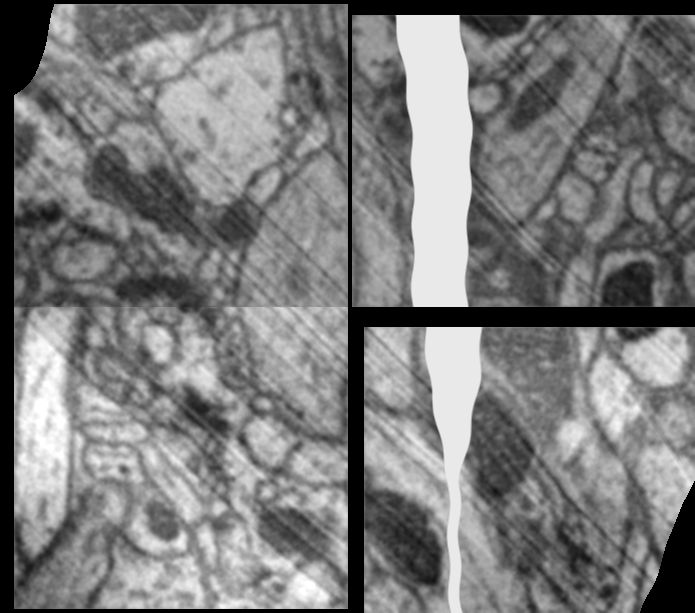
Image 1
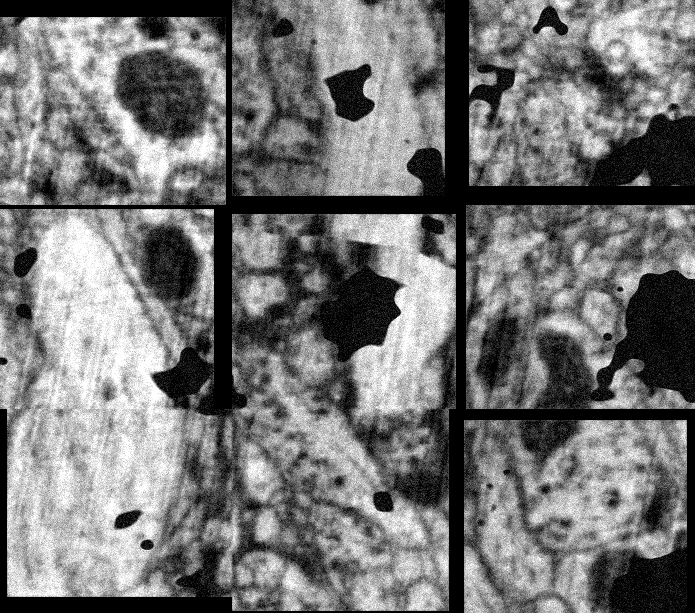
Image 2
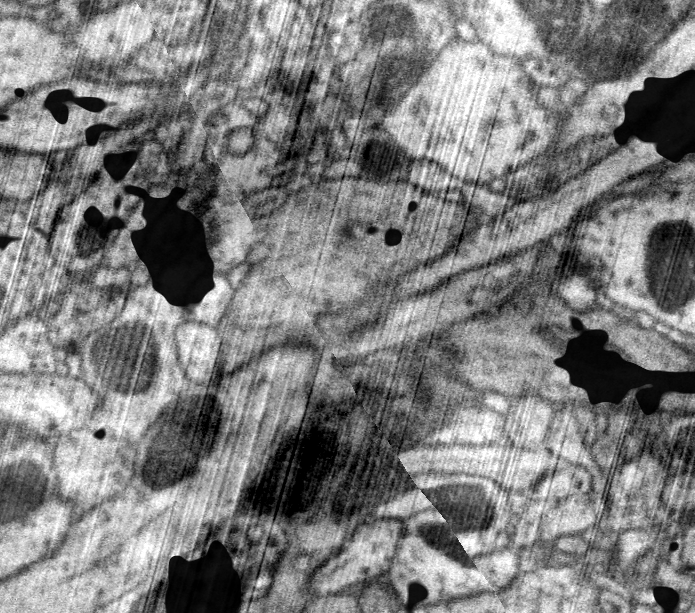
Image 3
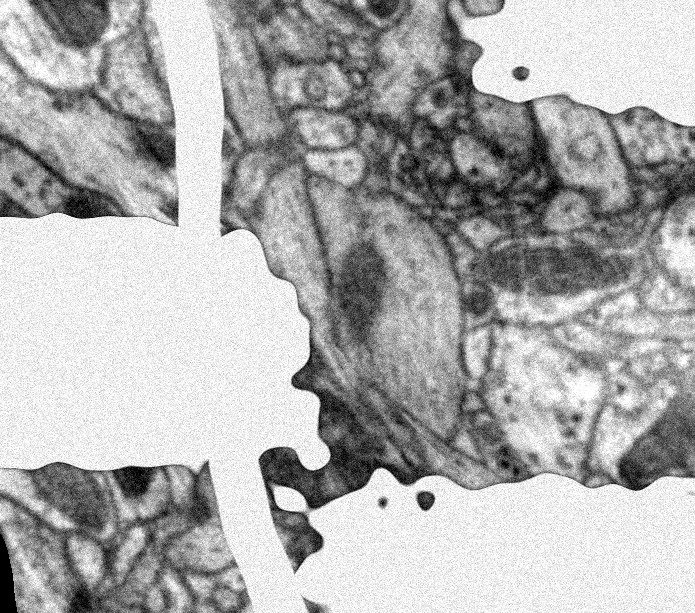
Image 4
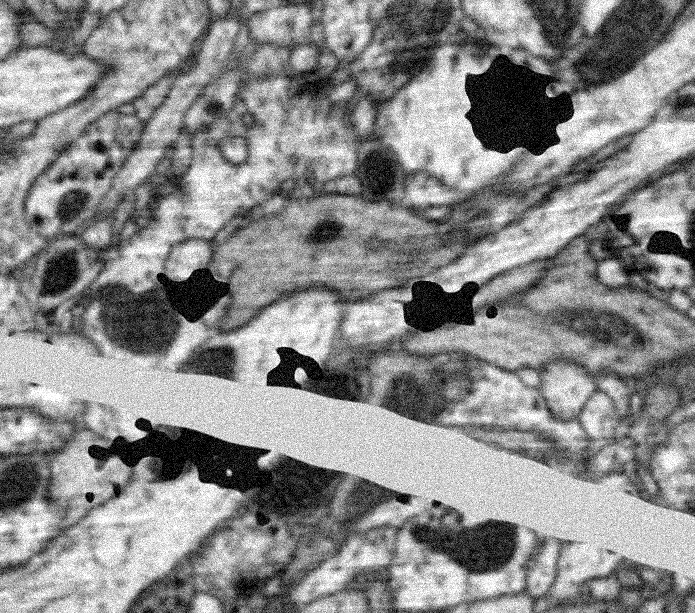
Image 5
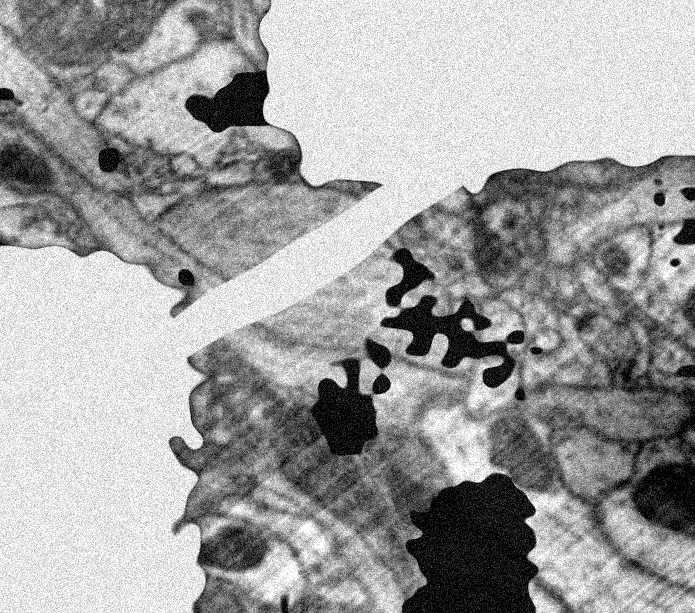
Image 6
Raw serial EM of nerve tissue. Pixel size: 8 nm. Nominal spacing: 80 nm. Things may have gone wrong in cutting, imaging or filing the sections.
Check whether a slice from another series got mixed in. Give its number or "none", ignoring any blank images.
2

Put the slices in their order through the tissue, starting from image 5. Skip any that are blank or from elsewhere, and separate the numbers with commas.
5, 3, 1, 6, 4

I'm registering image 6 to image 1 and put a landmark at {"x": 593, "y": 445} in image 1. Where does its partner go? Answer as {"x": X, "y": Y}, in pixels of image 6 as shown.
{"x": 374, "y": 568}

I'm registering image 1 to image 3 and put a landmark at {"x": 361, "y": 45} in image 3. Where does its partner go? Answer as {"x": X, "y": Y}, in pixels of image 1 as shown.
{"x": 120, "y": 198}

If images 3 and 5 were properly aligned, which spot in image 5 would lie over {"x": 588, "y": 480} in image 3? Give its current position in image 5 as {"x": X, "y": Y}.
{"x": 624, "y": 464}

